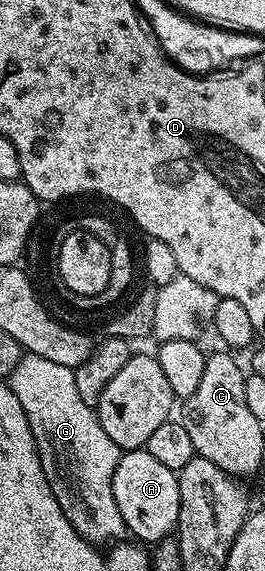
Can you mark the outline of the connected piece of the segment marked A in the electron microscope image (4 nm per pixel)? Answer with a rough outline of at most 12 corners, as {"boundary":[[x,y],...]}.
{"boundary":[[121,452],[114,503],[140,543],[177,532],[177,470]]}

